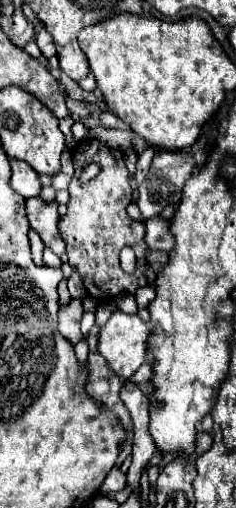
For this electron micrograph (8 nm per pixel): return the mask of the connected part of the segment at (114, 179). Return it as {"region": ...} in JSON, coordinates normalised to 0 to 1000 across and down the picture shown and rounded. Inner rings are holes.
{"region":[[[381,278],[356,289],[331,289],[314,297],[314,333],[322,344],[305,348],[288,376],[288,415],[246,431],[254,465],[280,482],[297,482],[297,518],[339,533],[373,581],[398,589],[466,589],[500,585],[517,577],[568,577],[585,565],[619,561],[610,545],[610,522],[619,522],[619,478],[610,478],[610,439],[576,435],[534,423],[534,404],[559,396],[559,368],[542,352],[542,333],[525,321],[525,301],[508,293],[466,293],[432,285],[424,278]],[[364,321],[415,321],[424,341],[381,356],[339,364],[331,360],[331,333],[347,333]],[[525,482],[551,482],[576,498],[576,533],[525,537],[508,530],[500,498]],[[347,518],[373,518],[373,526],[347,526]],[[373,530],[373,545],[364,541]]]}

